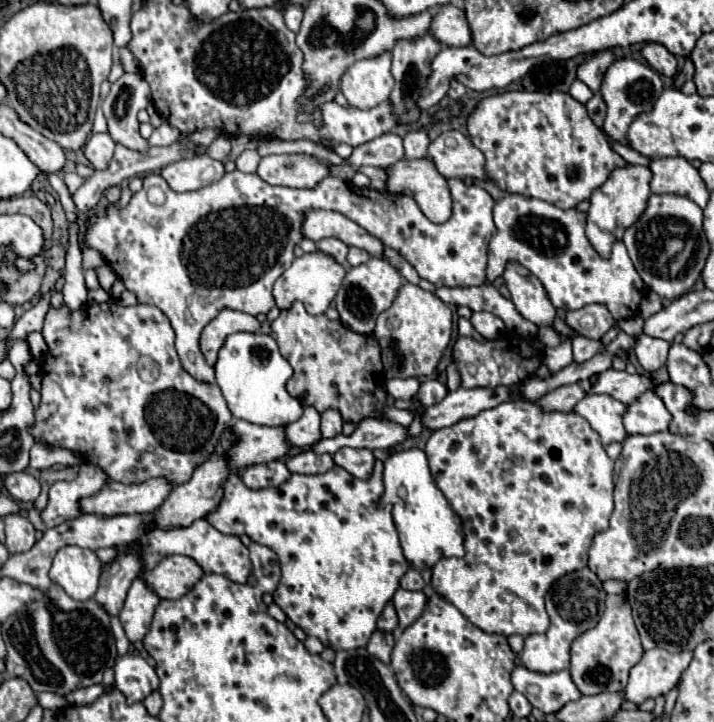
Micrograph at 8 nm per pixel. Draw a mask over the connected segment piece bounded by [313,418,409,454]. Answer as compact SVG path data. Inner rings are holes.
M367 418L355 428L355 432L351 436L339 434L339 436L329 438L329 440L319 440L313 446L313 450L317 454L323 454L323 452L335 454L343 446L369 448L369 450L393 448L393 446L401 444L407 438L409 438L409 428L407 426L401 426L397 422L381 422L381 420L375 420L375 418Z

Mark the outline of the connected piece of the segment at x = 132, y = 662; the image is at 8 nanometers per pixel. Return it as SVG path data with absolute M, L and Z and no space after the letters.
M125 654L125 656L121 656L113 670L115 670L115 688L121 690L127 696L129 702L145 700L151 692L159 690L159 676L157 676L155 668L145 658L141 658L139 654Z

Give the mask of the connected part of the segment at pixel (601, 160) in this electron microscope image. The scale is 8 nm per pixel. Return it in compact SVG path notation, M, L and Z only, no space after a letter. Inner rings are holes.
M517 90L483 98L479 106L467 116L467 132L471 144L485 154L487 178L491 178L503 192L539 198L561 210L571 210L579 202L589 200L591 192L599 188L615 168L629 166L617 152L611 150L603 132L587 116L585 106L565 92L545 94Z

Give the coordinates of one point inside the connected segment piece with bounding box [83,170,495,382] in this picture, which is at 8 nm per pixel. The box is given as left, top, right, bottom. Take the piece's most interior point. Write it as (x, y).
(198, 253)

